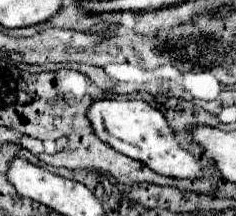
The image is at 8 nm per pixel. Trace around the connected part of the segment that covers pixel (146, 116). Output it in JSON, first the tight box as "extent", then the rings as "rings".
{"extent":[87,99,203,181],"rings":[[[103,99],[103,101],[95,101],[89,107],[87,117],[93,125],[93,131],[99,135],[99,139],[109,143],[113,149],[121,151],[123,155],[145,163],[155,173],[175,177],[175,179],[191,179],[191,181],[203,177],[199,159],[195,159],[195,155],[179,143],[165,115],[159,109],[151,107],[149,103]]]}

